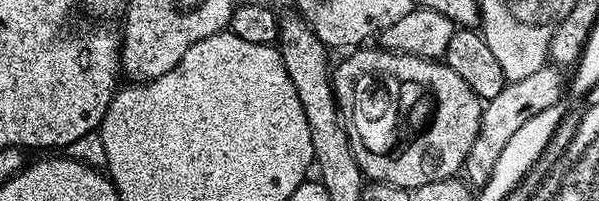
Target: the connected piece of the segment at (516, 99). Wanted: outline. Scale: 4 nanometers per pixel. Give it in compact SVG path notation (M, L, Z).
M545 66L541 70L535 71L534 74L529 74L529 78L507 82L495 98L486 101L481 130L475 139L473 150L469 150L467 155L465 180L468 185L489 185L491 175L494 174L494 167L497 165L497 160L501 158L501 154L504 153L509 138L512 138L513 134L535 114L541 113L541 110L546 110L549 106L564 99L565 76L563 80L563 76L559 72L562 71L558 67Z

